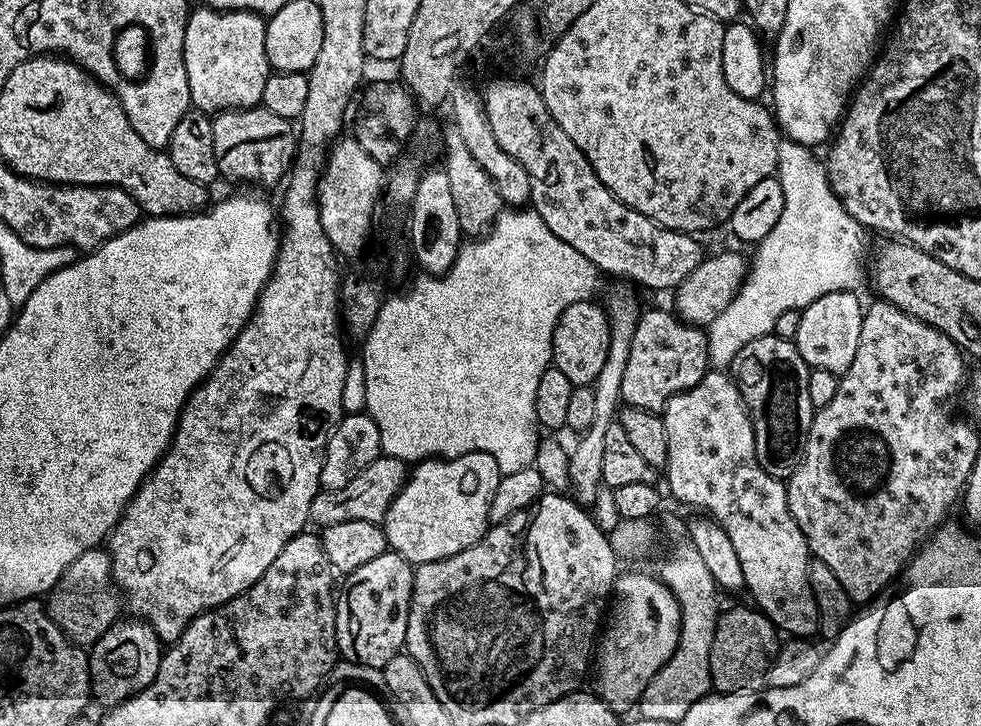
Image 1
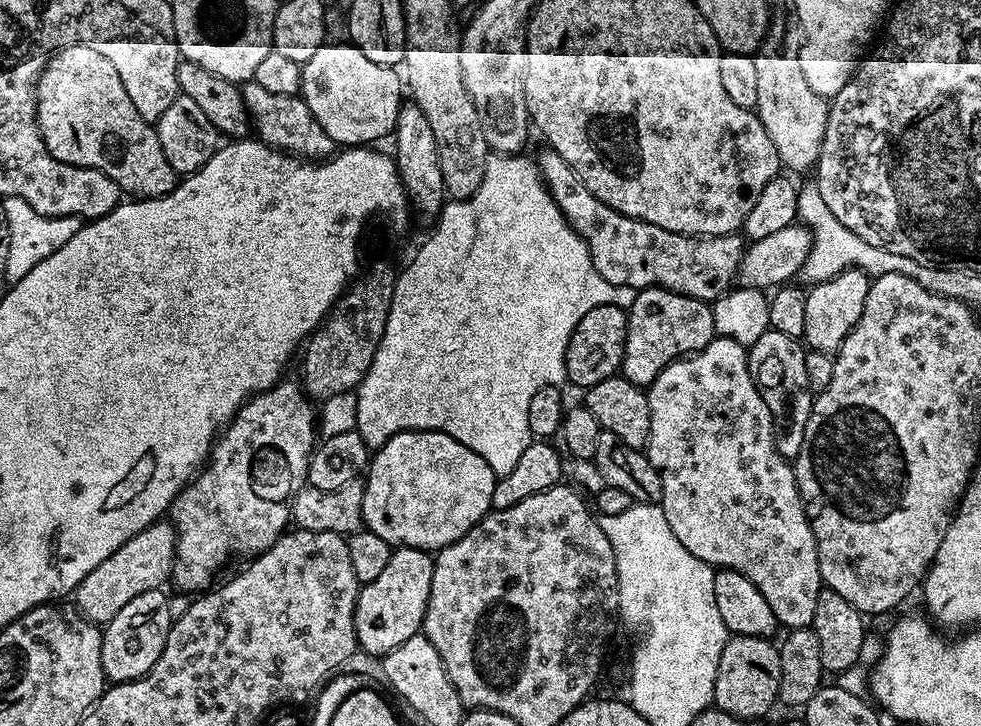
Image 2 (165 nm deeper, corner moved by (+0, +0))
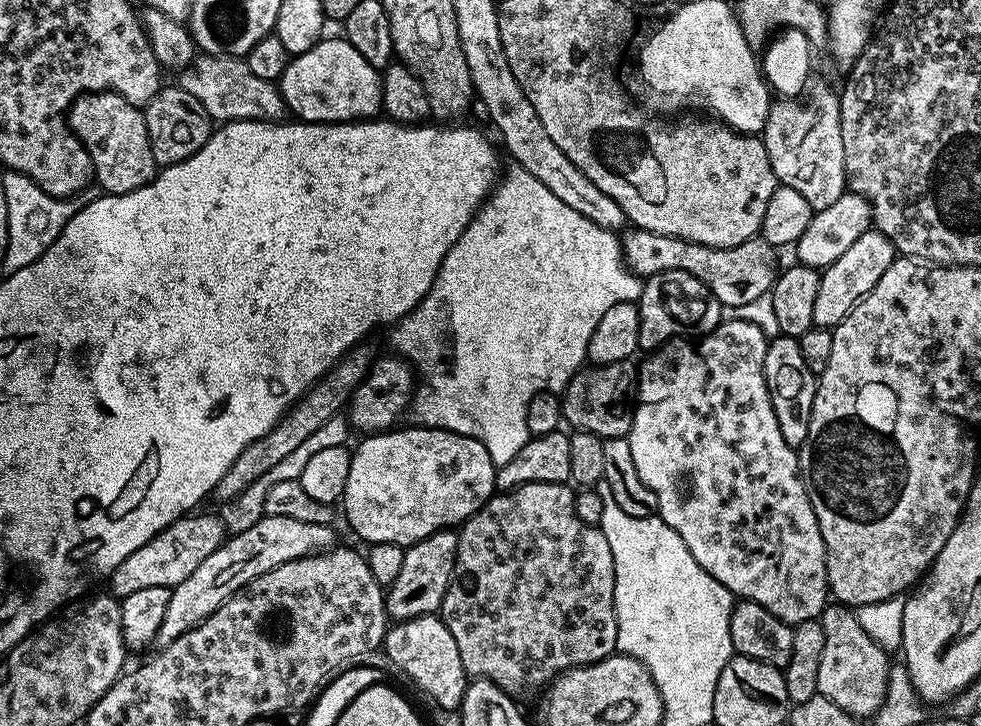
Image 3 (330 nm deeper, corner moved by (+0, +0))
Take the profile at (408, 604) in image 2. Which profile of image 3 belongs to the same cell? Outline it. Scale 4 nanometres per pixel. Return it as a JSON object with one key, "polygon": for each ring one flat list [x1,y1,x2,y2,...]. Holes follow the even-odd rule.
{"polygon":[[452,530,435,532,430,534,430,538,405,548,402,571,399,572,398,578,394,578,394,582,386,588,384,605,389,617,399,622,439,613,442,598,446,598,446,586,450,586,457,554,458,535]]}

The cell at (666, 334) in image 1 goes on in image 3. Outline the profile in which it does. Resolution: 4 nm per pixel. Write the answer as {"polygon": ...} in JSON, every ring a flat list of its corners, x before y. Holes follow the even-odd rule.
{"polygon":[[666,270,644,280,638,301,640,348,655,350,677,338,699,338,713,332,722,322,722,305,705,284,686,270]]}

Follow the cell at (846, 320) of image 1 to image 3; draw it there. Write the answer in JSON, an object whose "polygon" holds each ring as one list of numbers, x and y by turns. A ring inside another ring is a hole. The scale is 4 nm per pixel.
{"polygon":[[875,230,862,234,862,238,858,238,843,252,838,262,821,271,818,294,814,298,815,327,829,330,837,328,850,314,850,310,854,310,854,306,858,306,858,302,866,298,870,290,874,290,878,278,882,278,882,274,890,270,897,258,896,247,892,245,890,238,886,238,886,234]]}

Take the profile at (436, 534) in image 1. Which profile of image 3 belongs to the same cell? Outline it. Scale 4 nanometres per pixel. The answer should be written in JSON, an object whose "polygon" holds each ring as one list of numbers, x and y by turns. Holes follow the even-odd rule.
{"polygon":[[404,427,365,435,361,439,364,441,351,449,350,475,346,477,342,505,349,526,364,539,365,545,390,542,405,549,430,538,430,534,455,529,473,516,497,491,498,466,490,454,486,454,486,446,482,446,482,442,444,428]]}

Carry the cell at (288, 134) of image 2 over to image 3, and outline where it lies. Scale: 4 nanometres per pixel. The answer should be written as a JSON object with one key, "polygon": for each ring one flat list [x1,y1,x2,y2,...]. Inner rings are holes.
{"polygon":[[197,55,190,68,179,73,179,87,185,88,202,106,213,121,270,120,280,122,285,119,286,107,279,87,266,78,257,78,251,72,247,59,238,56]]}

